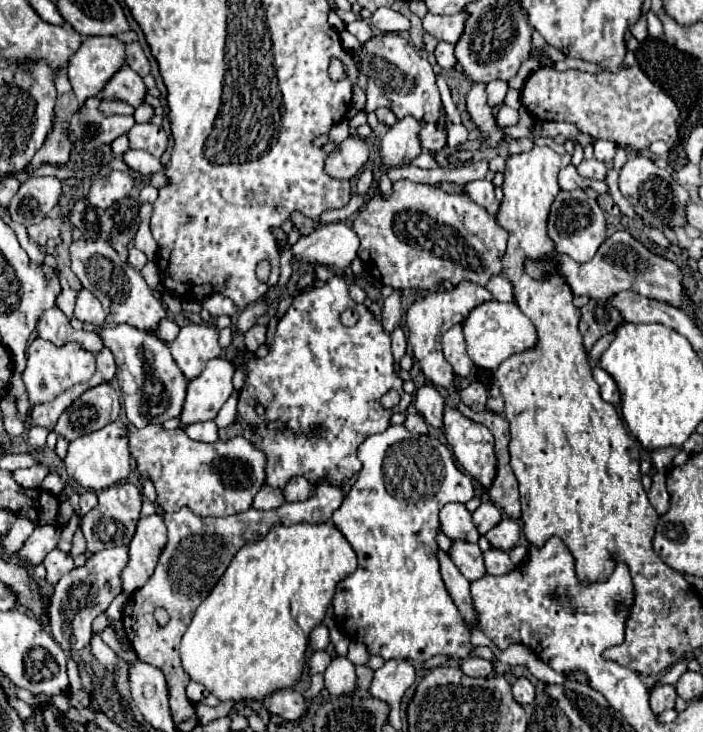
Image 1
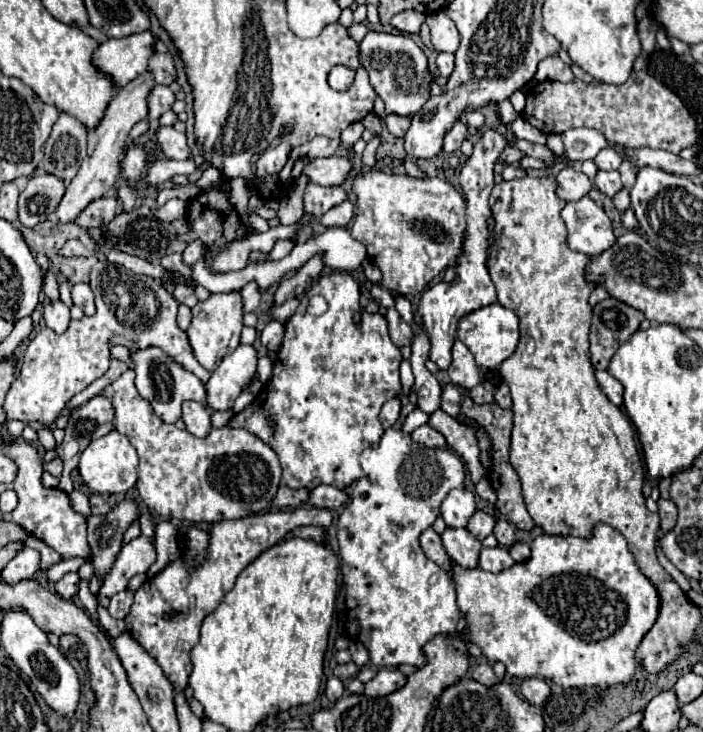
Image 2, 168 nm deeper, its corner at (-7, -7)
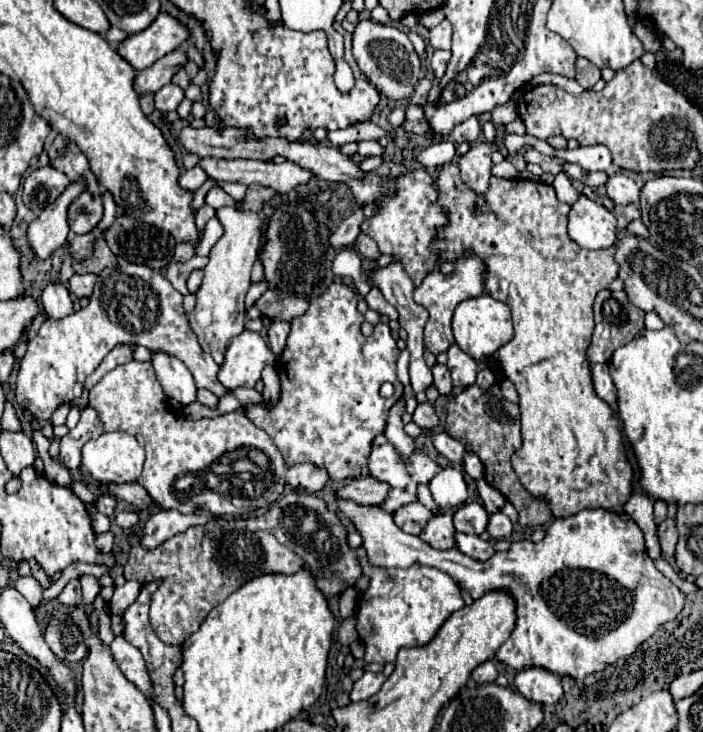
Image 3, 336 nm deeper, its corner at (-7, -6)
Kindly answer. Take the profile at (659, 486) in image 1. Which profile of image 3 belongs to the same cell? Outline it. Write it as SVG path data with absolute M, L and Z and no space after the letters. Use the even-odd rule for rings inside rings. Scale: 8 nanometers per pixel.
M666 518L658 526L658 538L660 538L662 554L666 558L672 558L674 556L674 550L676 550L676 542L678 542L678 530L676 530L676 524L674 524L672 518Z

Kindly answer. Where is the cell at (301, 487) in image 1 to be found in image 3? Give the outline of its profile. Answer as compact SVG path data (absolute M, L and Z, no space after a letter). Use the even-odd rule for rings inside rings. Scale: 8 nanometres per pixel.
M362 476L348 482L342 490L338 490L338 494L360 504L382 504L384 496L388 496L388 484L382 480L372 480L372 476Z

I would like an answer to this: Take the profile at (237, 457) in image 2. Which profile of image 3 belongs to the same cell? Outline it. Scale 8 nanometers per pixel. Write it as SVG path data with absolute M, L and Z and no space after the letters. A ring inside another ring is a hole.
M132 360L110 370L90 390L88 404L96 408L106 432L128 432L144 446L146 462L138 482L162 510L176 508L188 514L204 508L216 518L222 514L248 514L258 508L268 508L284 492L288 466L272 438L244 416L246 408L216 418L188 420L164 400L150 362ZM252 452L258 452L254 464L262 470L234 470L234 462L252 456Z

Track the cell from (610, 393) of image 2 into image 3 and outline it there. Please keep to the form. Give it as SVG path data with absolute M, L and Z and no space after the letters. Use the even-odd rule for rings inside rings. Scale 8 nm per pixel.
M594 364L592 366L592 382L594 382L596 394L604 402L616 404L616 388L612 384L612 378L610 378L610 372L608 372L608 364Z

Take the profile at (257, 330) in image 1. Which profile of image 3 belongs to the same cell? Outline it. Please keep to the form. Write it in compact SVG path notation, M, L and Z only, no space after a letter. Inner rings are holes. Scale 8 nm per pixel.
M274 320L270 330L268 330L268 340L270 340L270 348L272 352L280 354L286 346L286 338L288 338L288 332L290 332L290 322L284 322L284 320Z

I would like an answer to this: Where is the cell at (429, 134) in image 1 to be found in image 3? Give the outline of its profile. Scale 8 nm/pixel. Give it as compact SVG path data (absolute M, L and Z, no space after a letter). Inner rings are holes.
M472 116L472 118L460 122L460 124L452 130L450 136L452 136L452 140L454 140L456 144L462 144L462 142L474 142L474 140L478 138L478 134L480 134L480 122L478 122L476 116Z

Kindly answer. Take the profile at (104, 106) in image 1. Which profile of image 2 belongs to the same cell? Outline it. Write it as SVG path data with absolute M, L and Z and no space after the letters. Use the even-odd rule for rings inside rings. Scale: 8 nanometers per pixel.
M146 71L140 77L136 77L134 81L130 81L126 87L118 89L112 97L112 101L108 103L104 117L100 119L100 123L96 127L92 127L88 131L88 157L84 159L78 175L72 179L72 183L66 187L66 195L62 197L56 215L62 223L66 221L74 221L96 197L104 197L112 191L114 183L116 183L116 175L120 175L120 155L124 153L124 149L128 147L130 139L130 131L132 127L148 117L148 107L146 107L146 97L150 93L150 89L154 87L152 75Z

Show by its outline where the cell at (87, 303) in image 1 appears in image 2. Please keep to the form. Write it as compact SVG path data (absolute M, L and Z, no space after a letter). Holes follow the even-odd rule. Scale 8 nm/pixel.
M86 283L74 285L74 287L72 287L72 301L74 301L74 305L78 305L78 307L84 311L84 315L88 315L88 317L96 313L94 293L92 293L90 285L86 285Z

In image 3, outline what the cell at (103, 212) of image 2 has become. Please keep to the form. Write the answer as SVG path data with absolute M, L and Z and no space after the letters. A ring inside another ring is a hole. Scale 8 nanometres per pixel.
M80 192L68 206L68 224L74 234L90 232L102 220L102 200L90 192Z

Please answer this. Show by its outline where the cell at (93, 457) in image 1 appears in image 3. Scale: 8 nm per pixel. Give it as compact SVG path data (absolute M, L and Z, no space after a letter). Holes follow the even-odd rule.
M106 432L82 450L82 472L94 482L136 482L144 464L144 448L132 434Z

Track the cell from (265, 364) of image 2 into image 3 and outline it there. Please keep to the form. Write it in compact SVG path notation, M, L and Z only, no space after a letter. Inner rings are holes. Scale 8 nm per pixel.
M266 366L262 372L262 382L264 382L264 400L266 402L276 402L280 398L280 378L272 366Z

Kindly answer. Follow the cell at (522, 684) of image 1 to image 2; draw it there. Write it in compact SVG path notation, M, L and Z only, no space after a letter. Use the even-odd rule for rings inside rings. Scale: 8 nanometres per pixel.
M532 677L532 679L524 679L522 687L520 687L522 695L526 701L530 701L532 705L542 705L546 701L546 697L550 695L550 687L546 685L544 679L538 679L538 677Z

